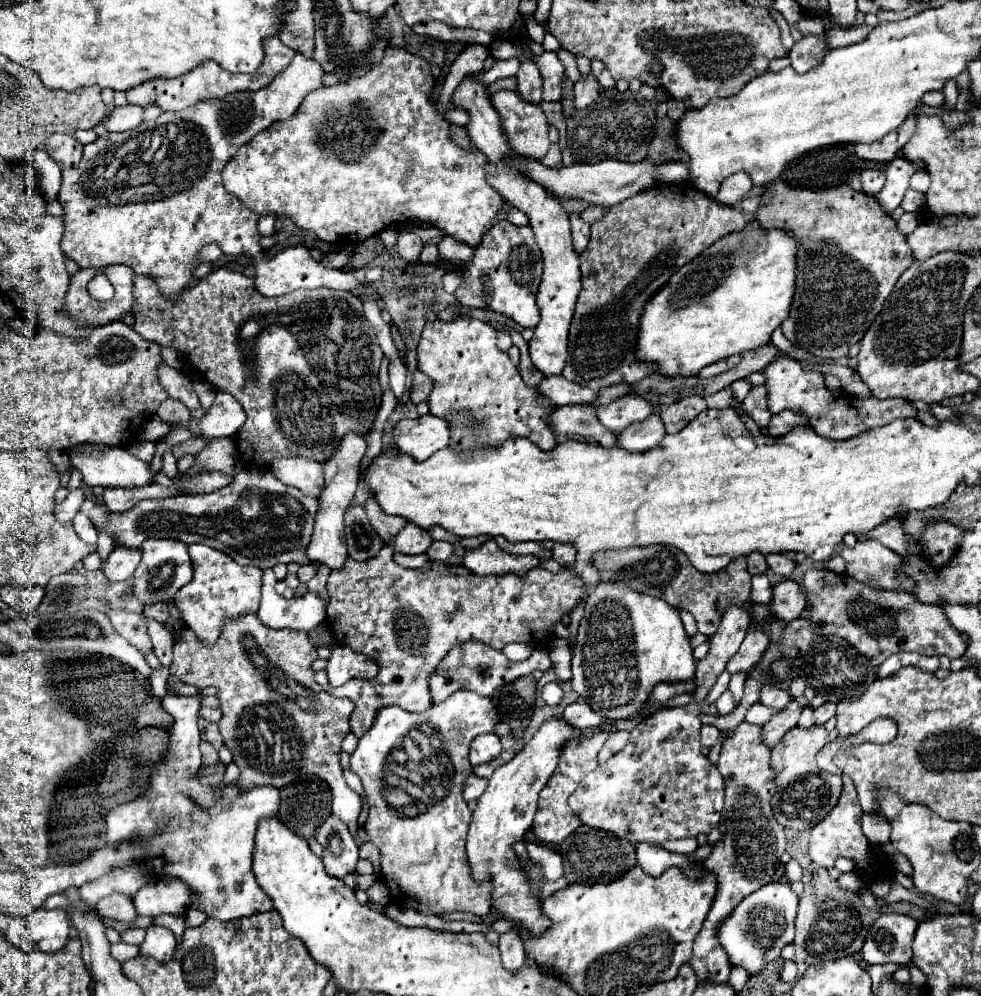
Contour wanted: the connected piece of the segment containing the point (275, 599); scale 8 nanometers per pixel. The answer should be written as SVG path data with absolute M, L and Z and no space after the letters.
M266 570L258 620L274 630L286 628L294 632L310 632L312 628L316 628L326 620L326 608L324 602L312 592L292 600L286 600L284 596L276 594L274 572Z

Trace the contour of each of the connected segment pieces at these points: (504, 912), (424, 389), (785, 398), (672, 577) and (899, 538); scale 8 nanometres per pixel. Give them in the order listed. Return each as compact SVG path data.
M564 720L544 722L532 740L488 780L488 788L478 800L478 808L474 810L466 840L466 854L474 882L492 884L492 912L498 914L498 918L506 918L522 926L532 936L544 934L550 928L550 920L542 912L540 898L532 894L530 882L522 872L522 866L518 866L518 854L512 846L524 840L524 834L530 830L538 808L540 790L546 786L548 778L558 766L560 748L576 734L578 730L570 728Z
M420 370L414 372L414 378L412 378L412 388L410 388L410 400L414 404L420 404L420 402L426 402L428 400L428 394L432 390L432 382L428 382Z
M788 356L776 358L772 364L766 366L766 388L768 388L768 406L772 414L780 414L782 410L792 410L802 414L810 420L810 426L816 434L822 434L832 440L848 440L854 438L870 428L888 424L896 418L916 418L916 408L904 398L886 398L878 400L874 396L860 400L850 398L846 394L836 394L826 388L824 376L816 370L806 370L798 360Z
M634 546L614 552L596 552L592 556L592 566L598 570L600 580L604 582L618 582L640 594L664 598L676 610L688 610L698 622L698 632L706 636L712 636L718 630L724 610L730 604L746 606L750 602L752 576L746 570L746 558L736 558L734 562L730 562L730 566L726 566L726 570L704 574L698 572L690 564L686 554L678 548Z
M890 518L886 524L880 524L878 528L866 532L864 536L860 536L858 540L878 540L884 546L888 546L890 550L894 550L900 556L906 556L908 552L908 544L904 538L904 530L898 518Z

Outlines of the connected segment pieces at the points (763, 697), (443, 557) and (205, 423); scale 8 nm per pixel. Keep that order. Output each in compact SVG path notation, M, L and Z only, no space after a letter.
M766 684L762 686L762 694L760 694L760 702L768 708L776 708L782 710L788 702L790 702L790 694L786 688L778 686L778 684Z
M434 541L427 550L429 561L438 561L446 563L453 552L453 546L445 541Z
M218 392L212 408L200 422L200 434L206 438L228 438L234 436L244 422L246 414L242 404L232 394Z

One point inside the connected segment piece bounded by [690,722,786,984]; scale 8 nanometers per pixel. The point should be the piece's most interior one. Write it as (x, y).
(748, 852)

